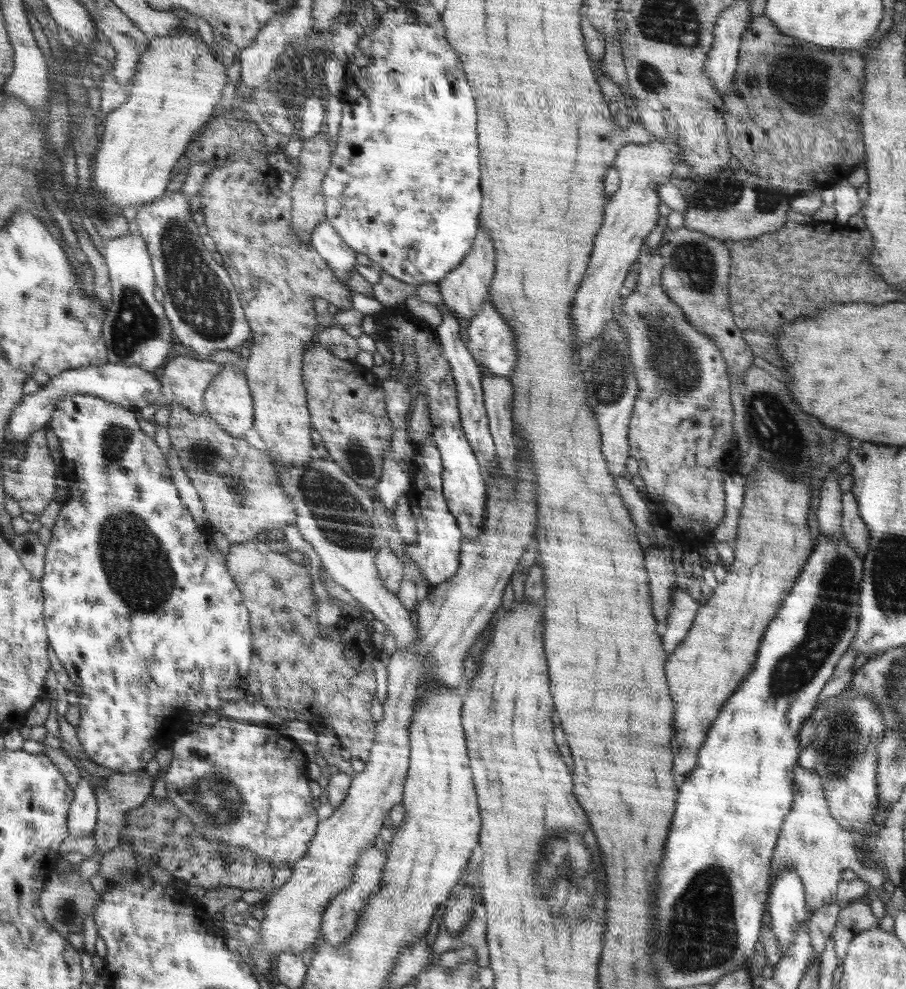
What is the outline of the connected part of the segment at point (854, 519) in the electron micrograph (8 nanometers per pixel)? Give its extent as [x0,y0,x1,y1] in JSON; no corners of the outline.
[842,490,870,558]

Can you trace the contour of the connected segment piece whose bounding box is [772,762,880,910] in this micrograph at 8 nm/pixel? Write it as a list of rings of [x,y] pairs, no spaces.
[[[797,762],[794,767],[792,792],[792,811],[784,817],[782,832],[774,848],[772,876],[776,878],[786,870],[794,870],[798,873],[804,887],[805,904],[812,910],[836,902],[838,884],[845,870],[854,871],[867,882],[878,883],[880,874],[866,866],[861,858],[857,839],[853,838],[850,831],[842,830],[830,814],[821,780],[814,770],[802,768]]]

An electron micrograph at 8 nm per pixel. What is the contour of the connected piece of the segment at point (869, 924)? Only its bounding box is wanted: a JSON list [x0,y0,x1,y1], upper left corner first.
[831,902,879,966]

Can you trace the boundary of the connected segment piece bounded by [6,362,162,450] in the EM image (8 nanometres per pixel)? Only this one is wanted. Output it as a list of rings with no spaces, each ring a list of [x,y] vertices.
[[[110,362],[98,367],[81,367],[54,376],[42,390],[26,395],[21,400],[21,405],[14,412],[14,420],[10,420],[10,430],[6,431],[6,442],[10,450],[25,446],[30,435],[42,430],[49,423],[60,399],[78,393],[102,397],[113,404],[130,408],[130,411],[149,411],[150,408],[155,408],[156,399],[162,396],[162,383],[160,383],[160,374],[144,371],[138,366],[126,367],[124,364]]]

